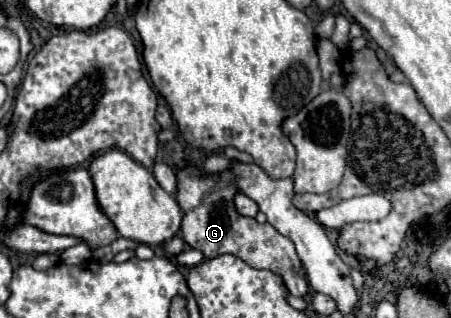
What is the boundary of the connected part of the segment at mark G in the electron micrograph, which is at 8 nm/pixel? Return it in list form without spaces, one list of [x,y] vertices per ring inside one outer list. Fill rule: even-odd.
[[[182,170],[178,174],[178,190],[176,200],[184,212],[182,218],[182,238],[192,248],[200,250],[206,258],[216,258],[220,254],[232,254],[240,260],[244,260],[252,268],[270,270],[278,274],[290,294],[294,296],[306,296],[308,282],[298,278],[292,268],[300,266],[300,258],[294,250],[294,244],[290,238],[282,236],[272,224],[258,224],[254,218],[240,216],[232,204],[234,194],[238,192],[236,180],[232,180],[232,172],[224,170],[218,176],[202,178],[202,170]]]

